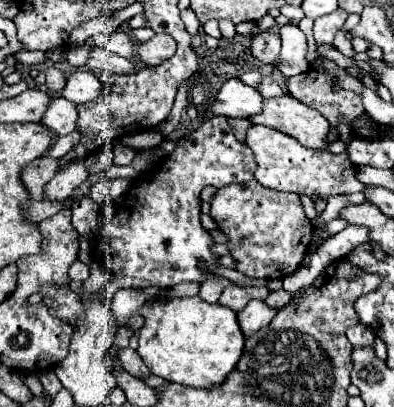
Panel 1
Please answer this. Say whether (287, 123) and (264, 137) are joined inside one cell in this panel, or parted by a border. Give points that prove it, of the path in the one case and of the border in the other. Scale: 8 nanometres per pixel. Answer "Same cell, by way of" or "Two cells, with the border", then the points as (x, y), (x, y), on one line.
Two cells, with the border (252, 125), (268, 126), (273, 128), (273, 130), (292, 136), (304, 147), (327, 151)

